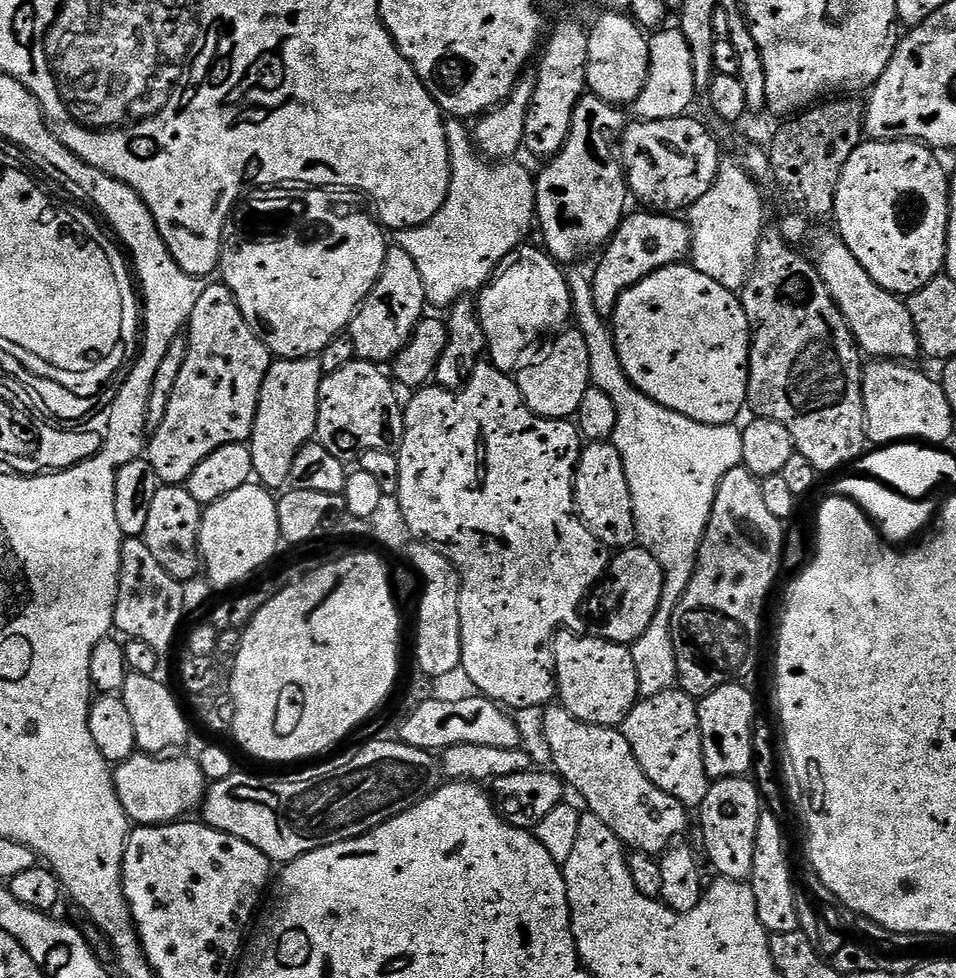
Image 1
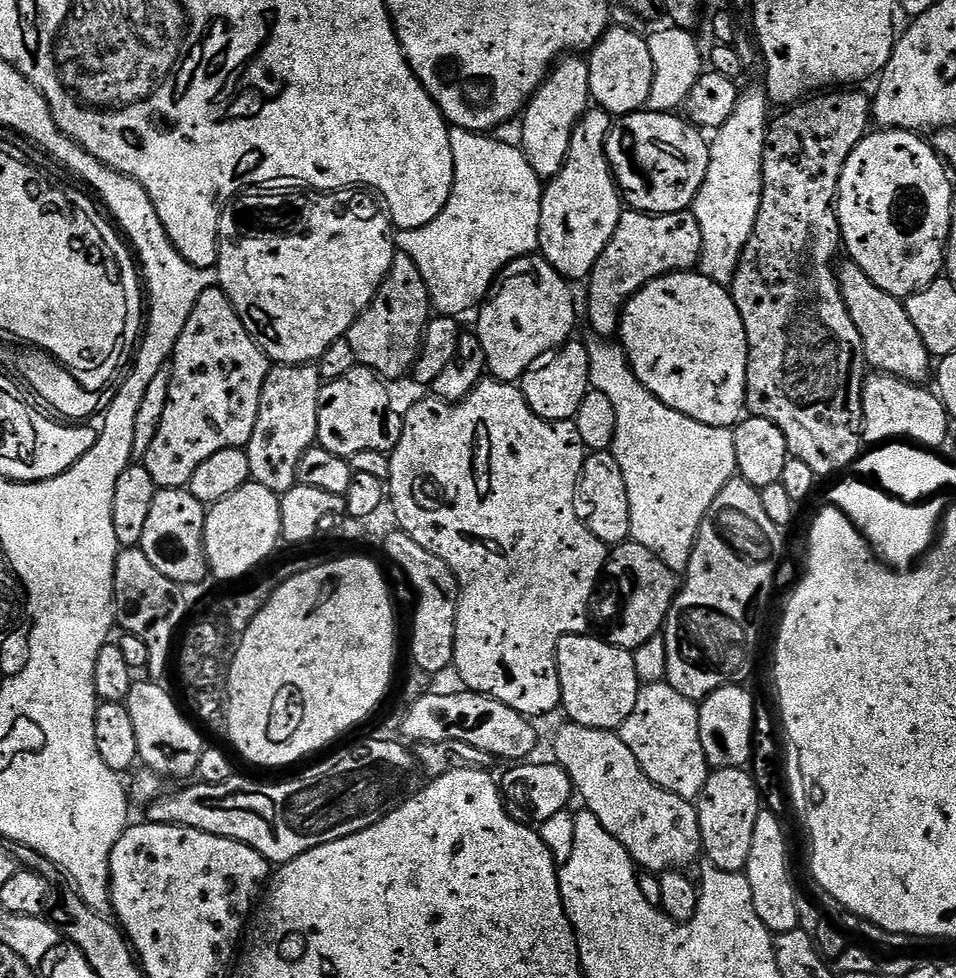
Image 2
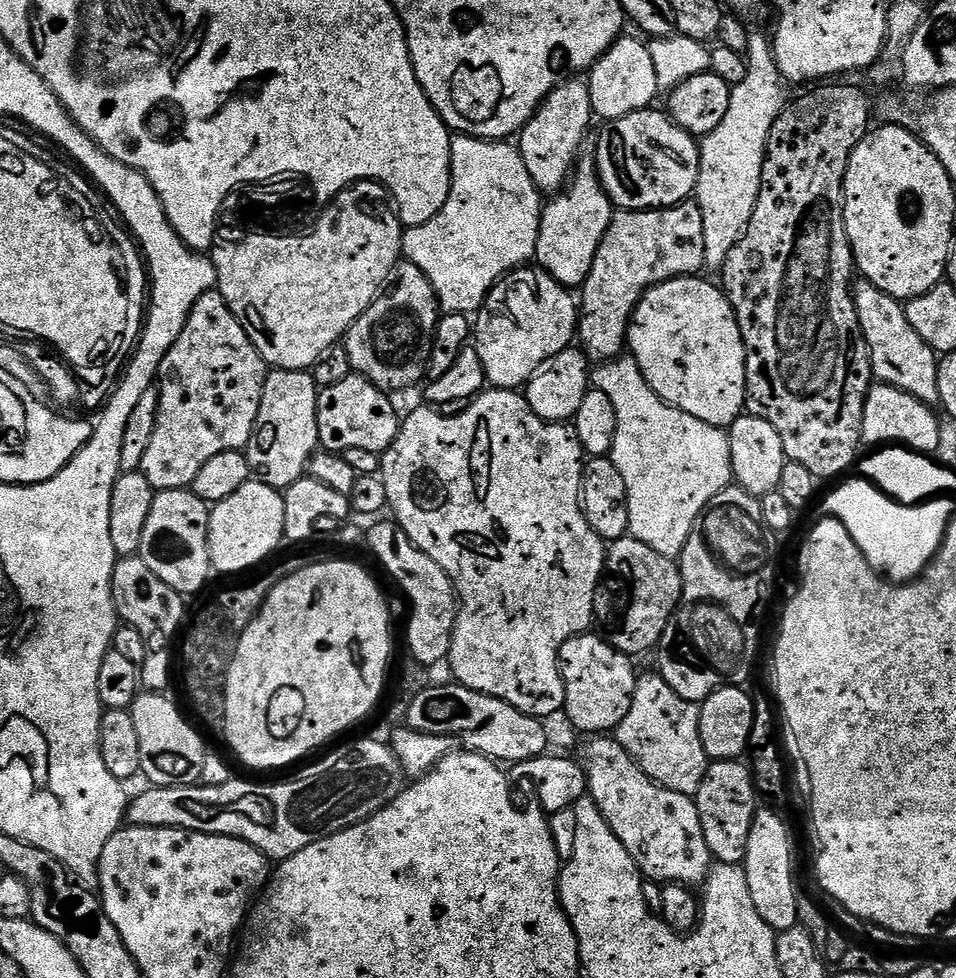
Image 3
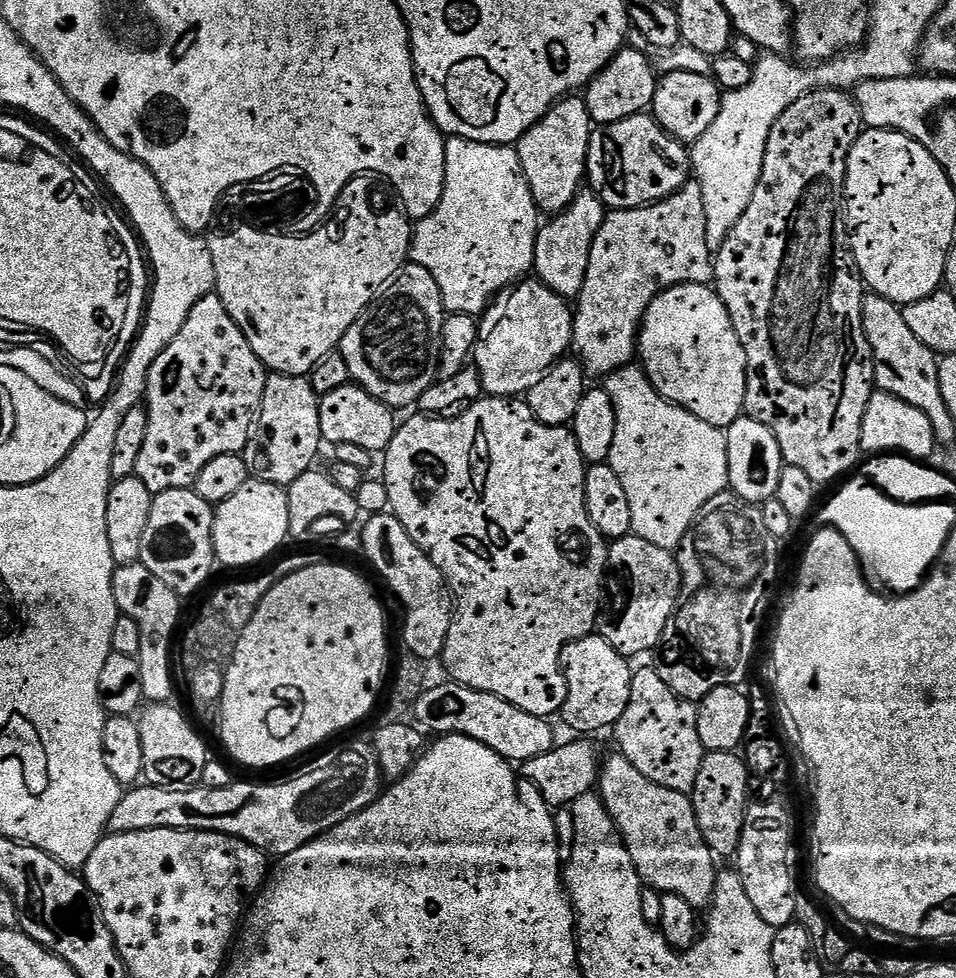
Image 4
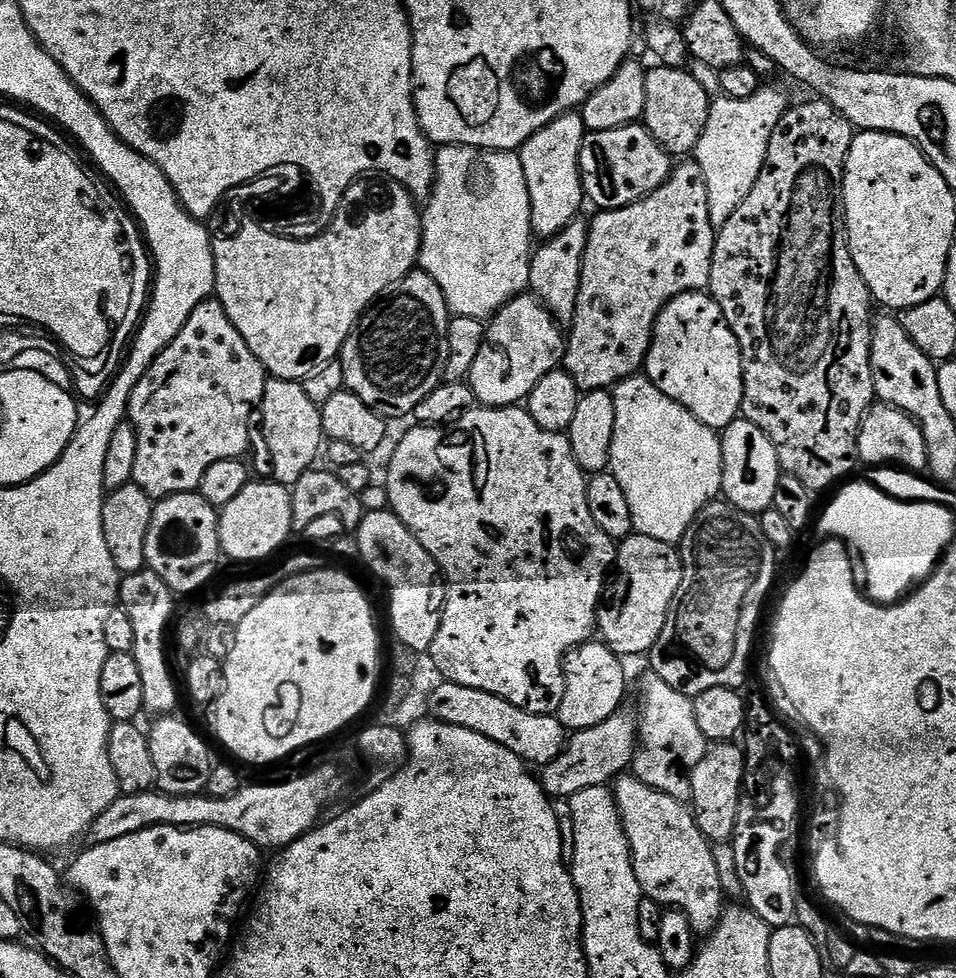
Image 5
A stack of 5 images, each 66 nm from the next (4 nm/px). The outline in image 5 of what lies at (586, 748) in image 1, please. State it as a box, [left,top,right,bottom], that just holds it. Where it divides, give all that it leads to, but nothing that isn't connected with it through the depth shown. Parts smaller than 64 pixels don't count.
[614,774,726,934]

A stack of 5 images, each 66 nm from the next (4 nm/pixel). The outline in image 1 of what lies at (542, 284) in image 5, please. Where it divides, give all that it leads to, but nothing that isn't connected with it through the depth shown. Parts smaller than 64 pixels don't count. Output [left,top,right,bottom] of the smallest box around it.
[535,94,629,266]

